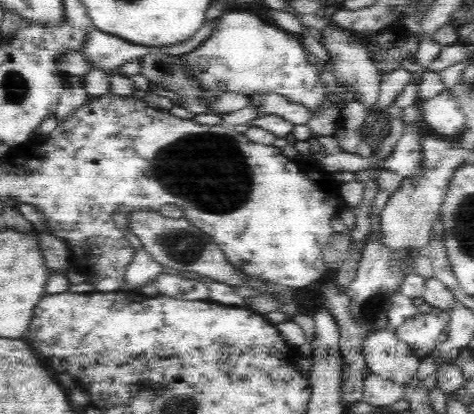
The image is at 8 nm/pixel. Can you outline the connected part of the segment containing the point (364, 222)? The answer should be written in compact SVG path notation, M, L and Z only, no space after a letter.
M378 164L376 168L354 172L356 180L362 181L366 185L366 192L364 192L363 202L358 207L349 208L357 218L356 228L350 231L352 244L366 240L371 229L380 229L381 227L380 212L384 209L384 204L376 204L380 190L375 179L380 169L384 168Z

